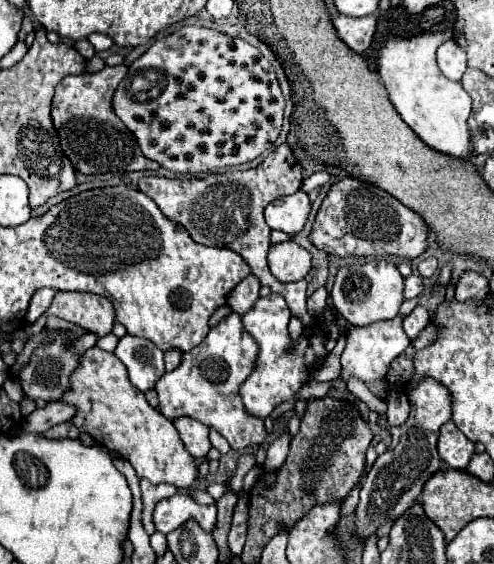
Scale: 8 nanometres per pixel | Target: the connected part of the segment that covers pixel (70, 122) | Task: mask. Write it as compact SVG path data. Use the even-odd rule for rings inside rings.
M104 67L98 73L88 75L70 75L60 81L54 103L52 103L52 121L60 135L60 145L74 169L80 173L124 173L124 171L158 171L160 165L150 161L138 149L134 135L126 125L116 117L112 109L112 97L118 83L126 77L128 67Z

